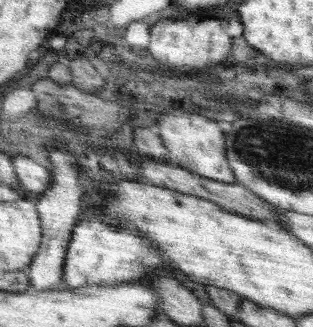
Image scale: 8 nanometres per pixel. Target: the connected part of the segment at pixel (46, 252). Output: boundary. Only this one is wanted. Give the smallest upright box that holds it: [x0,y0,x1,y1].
[29,148,83,292]

